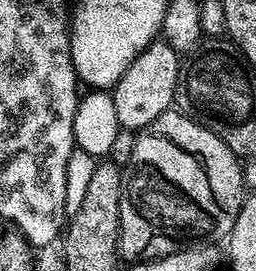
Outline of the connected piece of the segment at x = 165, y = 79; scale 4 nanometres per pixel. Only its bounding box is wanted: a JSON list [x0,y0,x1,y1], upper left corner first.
[112,42,180,130]

